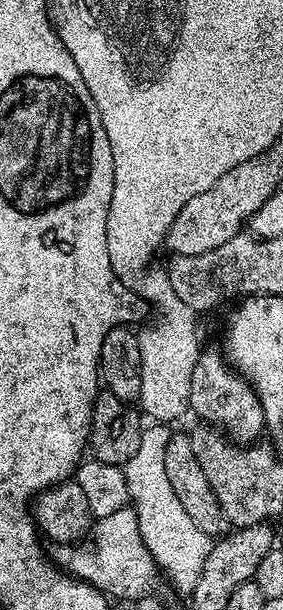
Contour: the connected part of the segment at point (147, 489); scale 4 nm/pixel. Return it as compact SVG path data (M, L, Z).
M153 422L140 432L138 450L134 457L123 465L130 505L136 510L138 529L142 533L142 541L146 549L156 559L157 564L172 578L178 590L191 593L198 577L202 573L202 565L206 565L206 557L210 557L213 536L202 533L186 509L178 502L178 493L174 493L170 485L170 477L166 477L166 445L171 441L174 431L171 426Z

